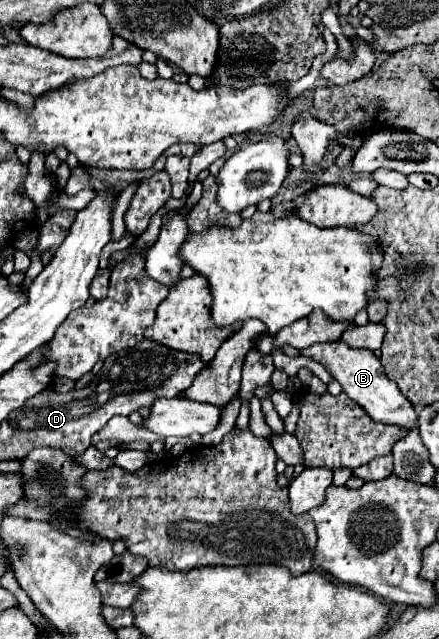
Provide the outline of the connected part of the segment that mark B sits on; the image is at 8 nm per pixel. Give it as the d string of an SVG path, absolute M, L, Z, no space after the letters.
M332 341L332 343L316 343L308 349L304 349L302 355L324 365L328 369L328 373L334 377L334 381L338 381L342 385L342 391L352 401L356 401L374 421L392 423L392 425L400 425L406 429L410 429L412 425L418 423L418 413L416 413L414 405L406 399L406 395L402 395L398 385L386 377L380 359L372 351L352 349L342 341Z

